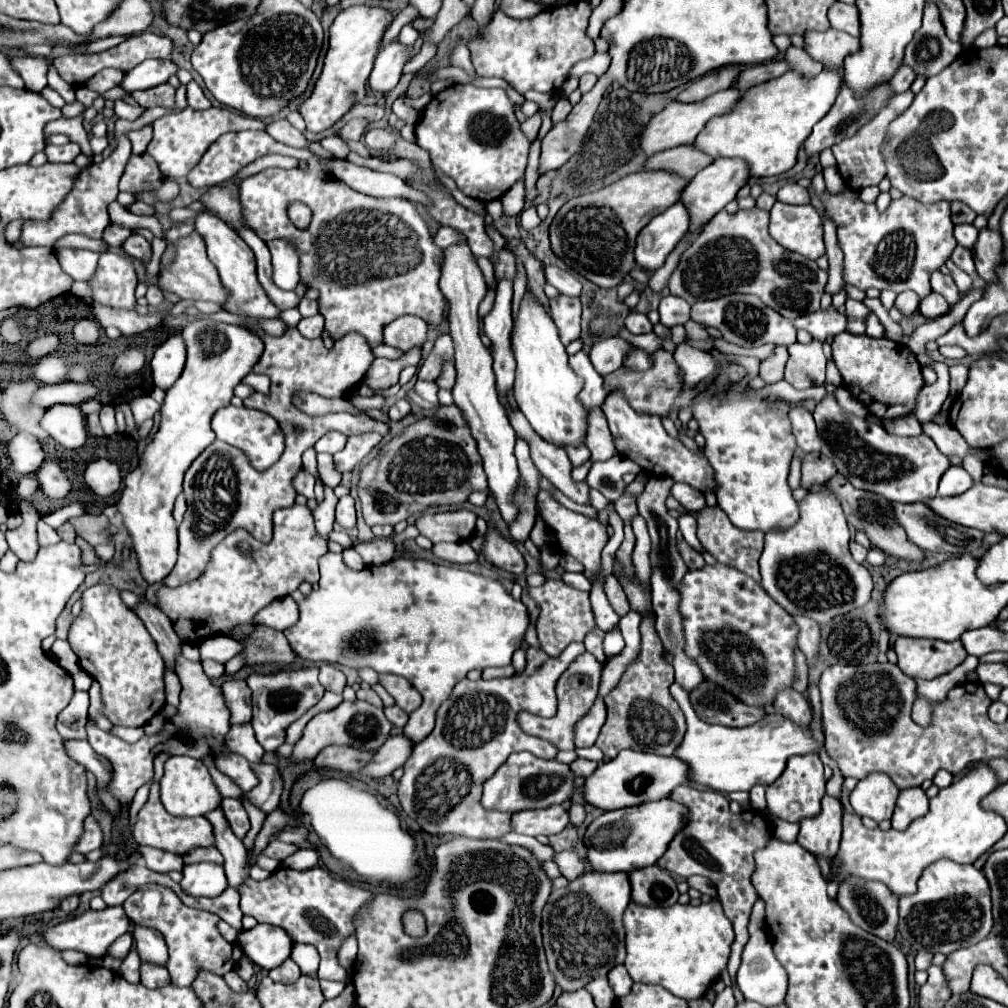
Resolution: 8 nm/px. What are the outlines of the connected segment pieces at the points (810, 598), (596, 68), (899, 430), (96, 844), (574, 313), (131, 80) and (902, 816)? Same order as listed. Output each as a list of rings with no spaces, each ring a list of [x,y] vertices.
[[[823,486],[821,492],[807,492],[807,496],[799,502],[799,520],[789,528],[769,530],[765,534],[765,548],[759,560],[763,588],[789,614],[803,614],[815,622],[829,622],[839,614],[861,608],[871,598],[873,582],[869,570],[853,560],[849,552],[849,538],[849,526],[835,494],[827,486]]]
[[[595,52],[591,58],[579,60],[579,62],[571,68],[569,78],[579,78],[579,76],[583,76],[585,72],[593,72],[597,78],[601,78],[601,76],[607,72],[609,62],[611,62],[609,52]]]
[[[915,416],[883,420],[883,426],[885,426],[887,432],[897,434],[897,436],[919,436],[921,434],[921,424]]]
[[[87,816],[85,818],[85,832],[83,832],[81,840],[75,846],[75,852],[89,854],[91,850],[101,848],[101,844],[103,844],[103,830],[101,830],[99,822],[93,816]]]
[[[559,296],[557,300],[551,300],[551,316],[559,328],[561,342],[565,346],[581,336],[581,326],[579,326],[581,302],[579,302],[579,298]]]
[[[145,60],[125,74],[121,86],[127,92],[145,90],[165,84],[175,74],[177,74],[177,66],[171,60]]]
[[[915,786],[901,790],[895,806],[895,818],[891,818],[895,830],[905,830],[911,824],[911,820],[927,814],[927,808],[929,808],[929,798],[923,788]]]

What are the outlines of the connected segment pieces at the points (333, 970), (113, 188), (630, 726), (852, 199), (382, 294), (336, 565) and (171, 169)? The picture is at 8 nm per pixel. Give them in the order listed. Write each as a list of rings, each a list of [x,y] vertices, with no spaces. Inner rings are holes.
[[[315,866],[315,868],[309,868],[309,870],[303,870],[303,872],[295,872],[295,870],[289,870],[289,868],[281,868],[281,874],[271,874],[271,880],[263,880],[263,882],[257,882],[253,878],[247,878],[239,888],[239,894],[241,894],[241,912],[243,914],[249,914],[253,918],[257,918],[257,922],[267,922],[271,926],[279,926],[283,930],[287,930],[287,934],[293,938],[293,940],[299,940],[299,942],[307,942],[307,944],[313,944],[319,954],[321,954],[321,964],[319,964],[319,972],[317,972],[317,978],[325,978],[325,980],[347,980],[347,970],[343,970],[335,958],[335,950],[339,948],[339,942],[347,936],[347,934],[353,934],[355,928],[353,928],[353,922],[351,918],[355,916],[355,912],[371,898],[371,892],[363,890],[356,883],[349,884],[344,879],[336,877],[329,872],[325,867]]]
[[[151,108],[147,112],[143,112],[143,116],[135,122],[127,122],[127,120],[118,119],[115,122],[115,140],[117,140],[117,148],[115,152],[105,158],[101,164],[89,164],[85,168],[81,168],[81,172],[77,174],[71,192],[61,200],[61,204],[53,210],[49,220],[25,220],[23,230],[21,230],[21,244],[23,246],[47,246],[53,248],[55,242],[59,238],[67,234],[85,234],[89,238],[101,238],[103,230],[109,226],[109,212],[107,206],[117,198],[119,190],[117,190],[117,182],[123,174],[123,166],[127,164],[127,158],[131,154],[131,142],[127,138],[129,130],[141,128],[143,124],[147,124],[147,116],[159,118],[163,114],[167,114],[169,110],[163,108]]]
[[[655,616],[643,617],[640,624],[641,650],[637,660],[627,666],[621,682],[605,696],[607,722],[595,742],[607,760],[615,758],[621,750],[631,748],[637,752],[653,752],[671,756],[681,744],[685,734],[685,716],[669,692],[673,680],[673,666],[667,662],[663,646],[655,630]]]
[[[845,186],[841,192],[821,194],[821,204],[837,226],[839,248],[843,250],[843,282],[859,290],[877,288],[901,294],[913,290],[921,300],[931,294],[929,274],[941,268],[957,246],[953,236],[953,222],[949,202],[939,200],[933,204],[917,202],[911,196],[891,200],[885,212],[879,212],[875,204],[867,204],[859,198],[859,192]],[[853,204],[861,204],[853,212]]]
[[[315,156],[309,158],[309,168],[267,168],[255,176],[245,178],[243,188],[239,186],[239,198],[247,224],[261,240],[289,240],[299,252],[303,284],[307,288],[319,290],[319,312],[325,318],[325,330],[333,340],[339,340],[349,332],[357,332],[371,348],[379,346],[383,328],[401,314],[417,314],[427,318],[427,322],[439,324],[445,306],[445,298],[439,290],[439,266],[443,250],[433,244],[427,224],[419,218],[409,200],[365,196],[329,176]],[[293,202],[301,202],[311,208],[313,216],[309,228],[299,230],[289,220],[287,206]]]
[[[329,552],[321,558],[321,580],[315,590],[301,594],[295,590],[291,597],[299,606],[299,620],[285,628],[293,652],[303,660],[341,664],[347,668],[373,668],[379,674],[397,674],[407,678],[423,696],[421,708],[409,714],[403,736],[413,744],[425,740],[435,726],[435,710],[451,694],[453,686],[473,668],[507,666],[513,652],[521,646],[529,624],[529,614],[523,602],[511,598],[505,588],[491,578],[477,576],[451,566],[429,560],[397,558],[381,566],[351,570],[343,562],[343,554]]]
[[[189,106],[183,112],[167,114],[153,122],[153,140],[147,146],[147,152],[157,160],[161,172],[167,172],[169,178],[183,178],[195,162],[199,162],[199,156],[213,144],[221,134],[225,132],[239,132],[243,130],[261,130],[265,124],[257,118],[243,116],[239,112],[233,112],[229,108],[217,108],[211,106],[207,110],[191,110]]]

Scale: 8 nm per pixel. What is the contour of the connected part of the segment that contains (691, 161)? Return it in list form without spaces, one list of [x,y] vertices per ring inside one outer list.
[[[677,146],[647,158],[643,170],[667,170],[685,180],[691,180],[701,168],[705,168],[711,162],[713,160],[707,154],[695,150],[693,146]]]

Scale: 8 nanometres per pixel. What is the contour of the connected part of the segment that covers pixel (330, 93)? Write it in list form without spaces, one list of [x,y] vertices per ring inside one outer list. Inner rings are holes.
[[[351,6],[341,10],[331,24],[331,46],[325,54],[323,72],[315,82],[311,96],[297,108],[303,114],[309,132],[323,132],[341,120],[355,104],[359,104],[367,94],[367,78],[371,74],[377,46],[385,28],[391,22],[391,14],[373,6]]]

